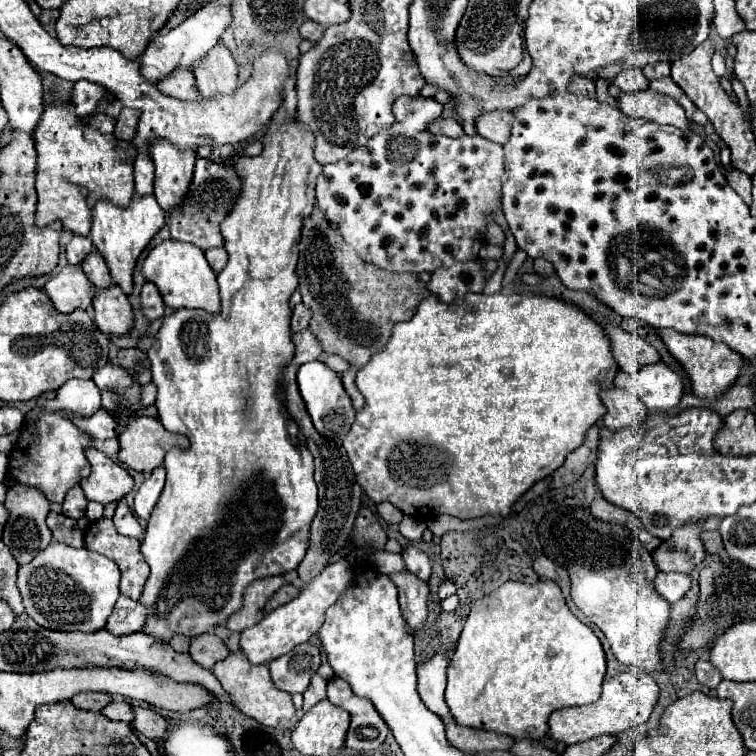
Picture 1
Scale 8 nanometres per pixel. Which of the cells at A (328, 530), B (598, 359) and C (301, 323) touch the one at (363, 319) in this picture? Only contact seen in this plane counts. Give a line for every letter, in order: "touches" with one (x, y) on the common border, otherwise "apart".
A: touches (317, 341)
B: touches (391, 332)
C: touches (310, 311)

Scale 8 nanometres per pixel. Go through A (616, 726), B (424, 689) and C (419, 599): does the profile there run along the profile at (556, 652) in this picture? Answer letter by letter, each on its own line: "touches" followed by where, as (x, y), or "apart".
A: touches (569, 707)
B: touches (445, 688)
C: apart

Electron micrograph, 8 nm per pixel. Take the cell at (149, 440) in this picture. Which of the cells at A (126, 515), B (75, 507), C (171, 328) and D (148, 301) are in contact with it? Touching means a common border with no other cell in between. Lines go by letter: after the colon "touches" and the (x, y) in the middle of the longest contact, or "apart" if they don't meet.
A: apart
B: apart
C: touches (174, 433)
D: apart

